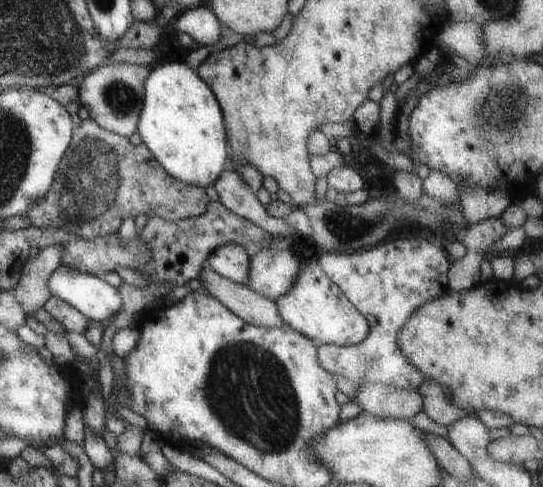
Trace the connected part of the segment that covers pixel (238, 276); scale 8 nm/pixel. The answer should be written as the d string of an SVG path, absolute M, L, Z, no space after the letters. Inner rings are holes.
M224 244L209 254L205 267L231 282L246 285L249 260L249 255L239 245Z

